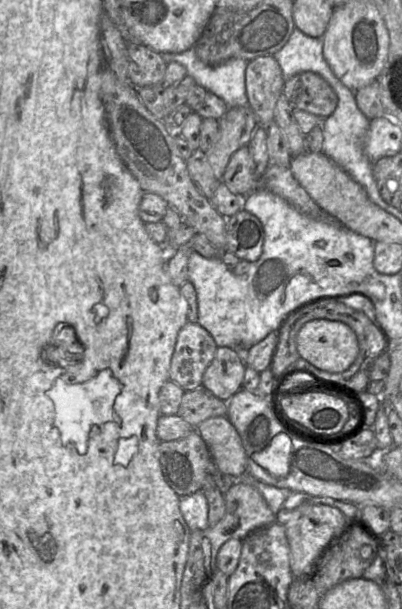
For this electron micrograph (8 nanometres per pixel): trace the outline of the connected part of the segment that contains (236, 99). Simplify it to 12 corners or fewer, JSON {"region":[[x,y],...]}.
{"region":[[193,47],[160,55],[182,65],[197,85],[228,108],[248,106],[247,61],[218,66],[199,60]]}

